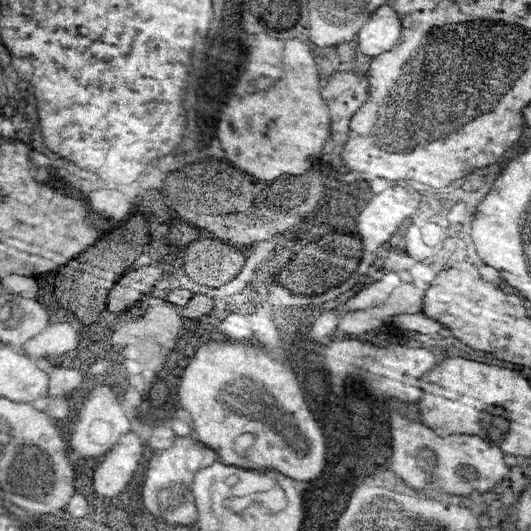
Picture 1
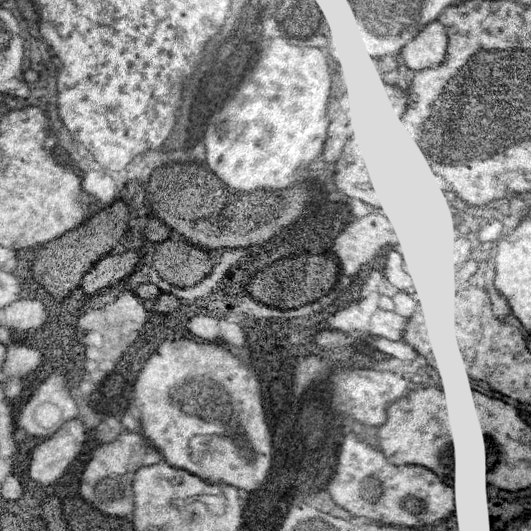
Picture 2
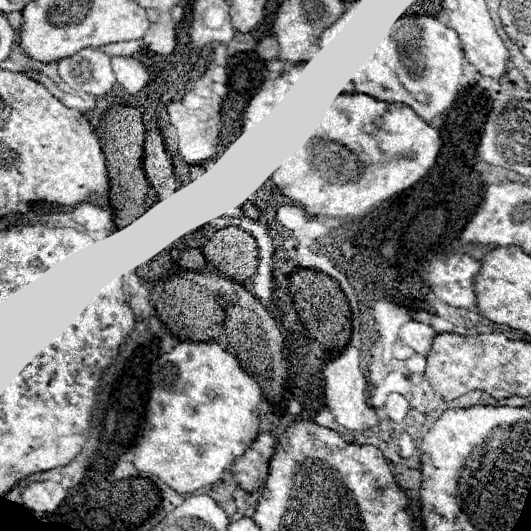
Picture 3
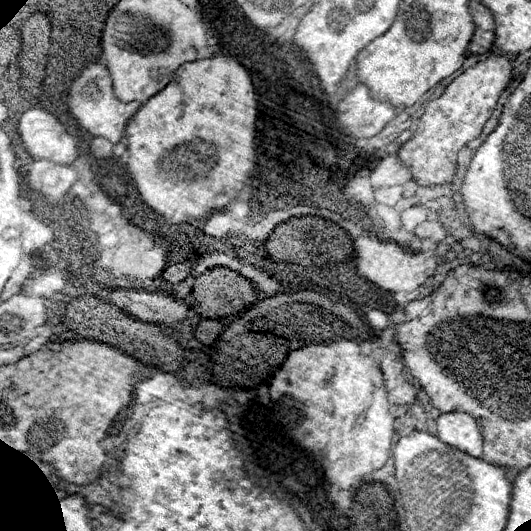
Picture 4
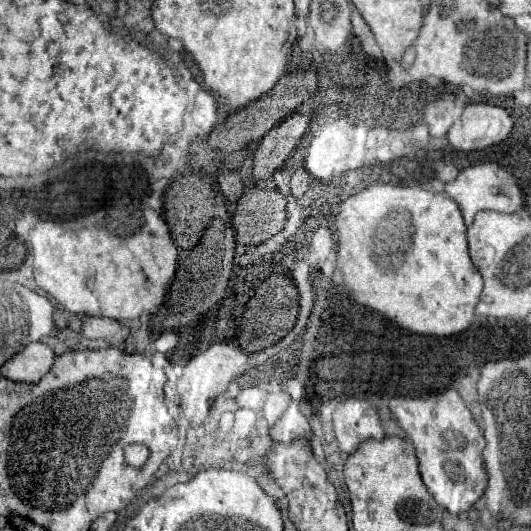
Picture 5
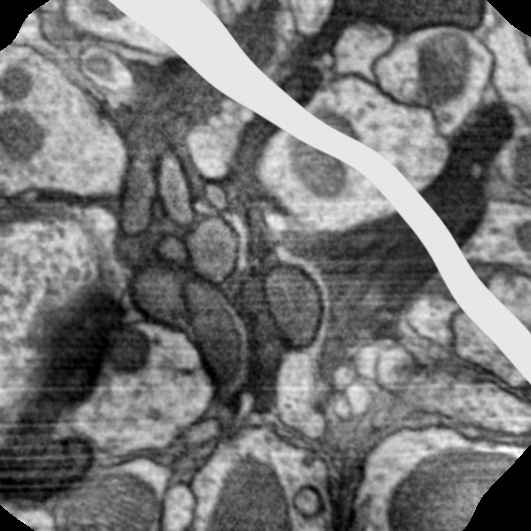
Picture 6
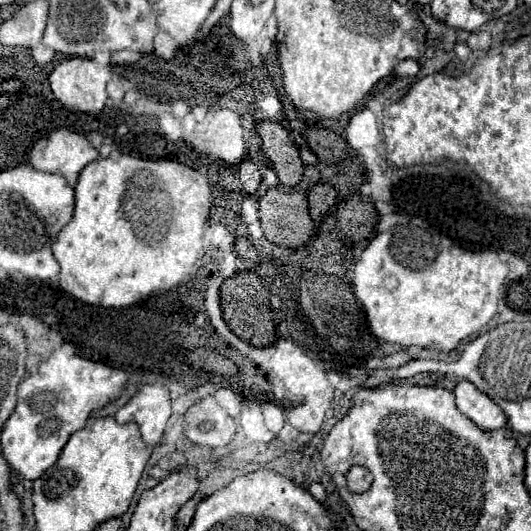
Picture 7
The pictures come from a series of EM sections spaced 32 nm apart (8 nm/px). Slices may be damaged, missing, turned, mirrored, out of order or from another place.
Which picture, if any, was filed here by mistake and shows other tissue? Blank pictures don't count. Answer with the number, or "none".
none

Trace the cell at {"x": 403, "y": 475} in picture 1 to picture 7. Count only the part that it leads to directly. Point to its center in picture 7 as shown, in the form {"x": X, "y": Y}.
{"x": 51, "y": 405}

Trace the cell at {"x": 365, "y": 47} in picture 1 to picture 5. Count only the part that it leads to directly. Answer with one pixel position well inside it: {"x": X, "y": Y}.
{"x": 34, "y": 362}

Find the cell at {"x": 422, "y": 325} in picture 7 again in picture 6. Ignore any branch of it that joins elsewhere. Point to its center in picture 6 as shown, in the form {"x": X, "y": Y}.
{"x": 153, "y": 385}

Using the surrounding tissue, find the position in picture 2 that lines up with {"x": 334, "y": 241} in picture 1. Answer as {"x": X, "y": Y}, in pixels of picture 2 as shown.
{"x": 311, "y": 258}

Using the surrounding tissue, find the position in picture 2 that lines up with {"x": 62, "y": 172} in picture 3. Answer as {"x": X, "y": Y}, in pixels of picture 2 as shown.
{"x": 47, "y": 194}

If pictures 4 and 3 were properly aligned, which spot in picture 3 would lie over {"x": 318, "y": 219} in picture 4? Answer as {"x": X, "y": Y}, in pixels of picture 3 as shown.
{"x": 344, "y": 300}

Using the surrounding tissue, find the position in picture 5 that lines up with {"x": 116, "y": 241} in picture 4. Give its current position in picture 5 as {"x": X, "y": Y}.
{"x": 355, "y": 143}

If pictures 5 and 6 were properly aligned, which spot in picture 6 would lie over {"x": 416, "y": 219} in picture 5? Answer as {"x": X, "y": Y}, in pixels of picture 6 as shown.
{"x": 339, "y": 115}

